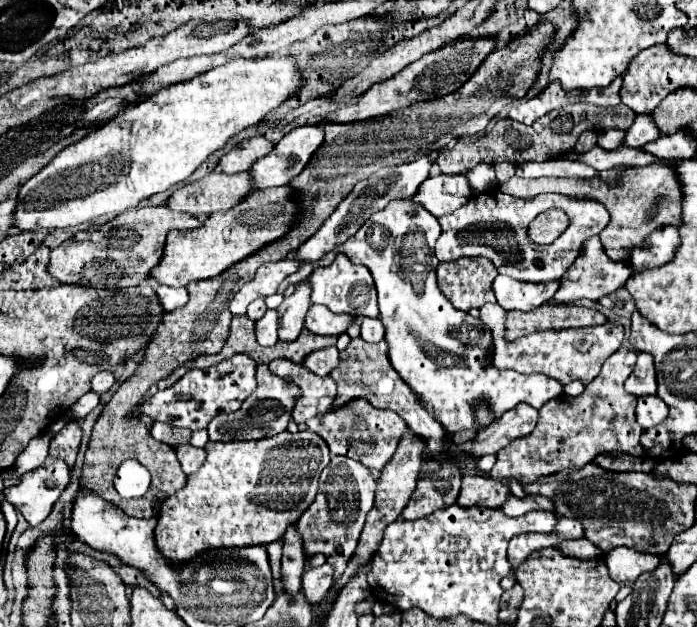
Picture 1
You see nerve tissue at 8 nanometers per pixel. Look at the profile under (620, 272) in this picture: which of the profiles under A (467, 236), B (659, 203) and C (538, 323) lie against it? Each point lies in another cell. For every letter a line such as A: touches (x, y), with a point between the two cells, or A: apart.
A: touches (577, 255)
B: touches (607, 254)
C: touches (560, 304)

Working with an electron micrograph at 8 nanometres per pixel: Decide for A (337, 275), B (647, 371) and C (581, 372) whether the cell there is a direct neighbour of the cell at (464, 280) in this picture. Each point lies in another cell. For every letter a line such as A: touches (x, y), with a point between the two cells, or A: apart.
A: apart
B: apart
C: touches (487, 302)

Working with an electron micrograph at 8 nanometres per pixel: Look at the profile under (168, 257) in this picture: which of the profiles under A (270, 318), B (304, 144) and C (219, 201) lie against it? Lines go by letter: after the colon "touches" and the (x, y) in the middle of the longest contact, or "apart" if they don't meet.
A: apart
B: touches (270, 186)
C: touches (229, 207)

